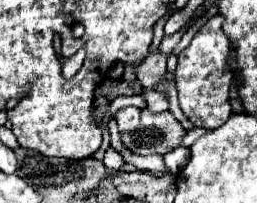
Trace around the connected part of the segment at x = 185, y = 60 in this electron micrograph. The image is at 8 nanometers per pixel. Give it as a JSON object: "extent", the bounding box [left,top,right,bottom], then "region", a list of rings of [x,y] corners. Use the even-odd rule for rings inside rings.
{"extent":[175,25,233,129],"region":[[[209,25],[201,27],[199,33],[191,39],[189,47],[179,53],[175,72],[179,105],[185,117],[195,127],[217,129],[229,119],[231,115],[229,89],[233,83],[229,59],[231,59],[231,47],[229,47],[229,41],[225,39],[225,33],[213,31],[209,29]]]}

